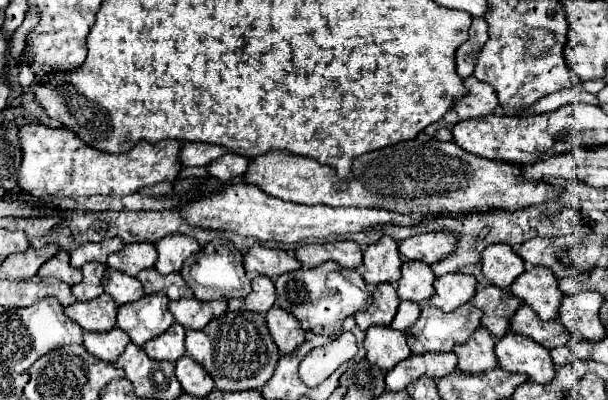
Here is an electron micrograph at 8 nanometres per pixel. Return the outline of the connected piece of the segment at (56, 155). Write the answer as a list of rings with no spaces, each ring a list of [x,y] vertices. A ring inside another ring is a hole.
[[[25,124],[19,128],[21,140],[21,166],[17,174],[19,188],[25,194],[35,198],[45,196],[127,196],[135,194],[141,188],[173,182],[181,166],[177,160],[181,142],[161,140],[157,144],[139,142],[127,154],[103,154],[95,148],[89,148],[75,132],[67,128],[49,128],[43,124]],[[35,192],[35,194],[33,194]],[[39,192],[39,194],[37,194]]]

